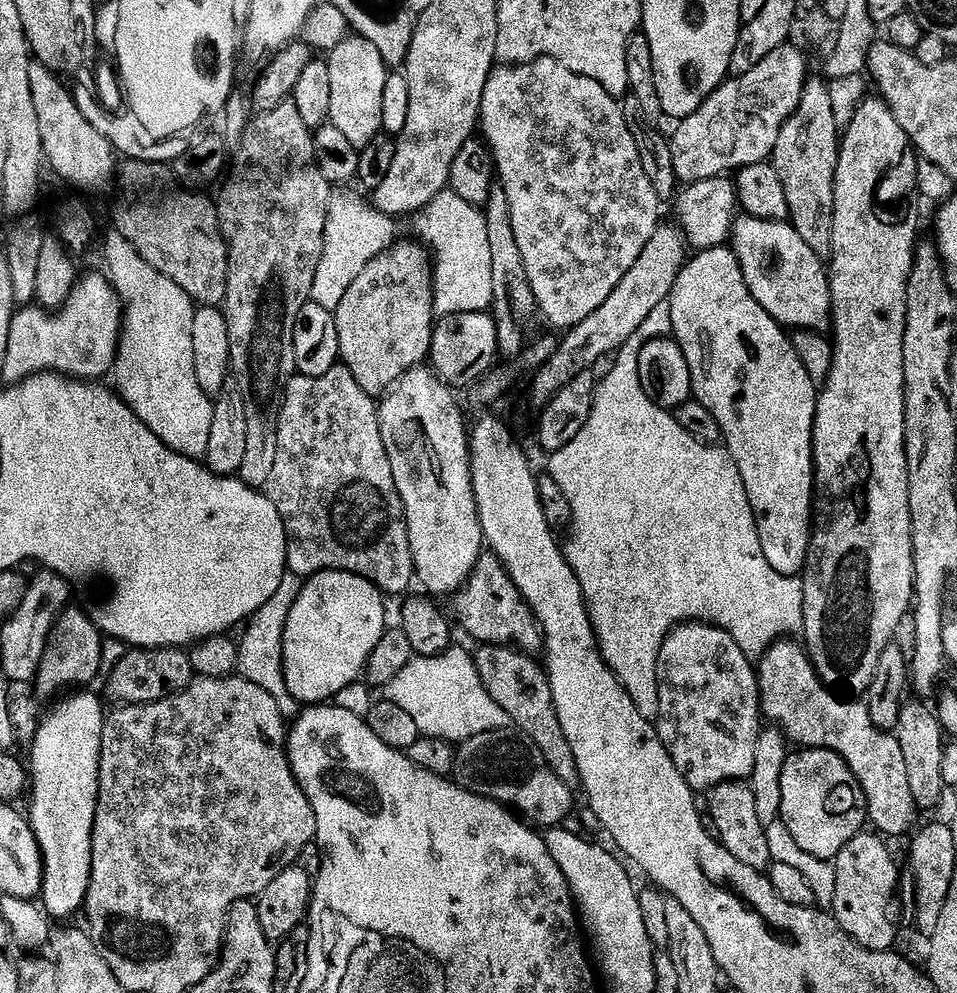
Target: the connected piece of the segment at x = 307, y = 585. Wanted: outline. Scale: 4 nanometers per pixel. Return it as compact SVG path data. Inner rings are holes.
M320 572L304 580L298 602L290 606L290 618L286 618L284 631L284 677L286 688L296 701L304 706L335 701L340 691L365 675L367 660L386 630L384 600L385 593L358 574Z

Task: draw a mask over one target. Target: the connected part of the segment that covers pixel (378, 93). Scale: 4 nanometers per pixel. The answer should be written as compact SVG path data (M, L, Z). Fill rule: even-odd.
M349 35L327 53L330 66L330 114L328 119L355 148L365 148L384 132L382 126L382 94L390 69L384 63L378 46L360 35Z

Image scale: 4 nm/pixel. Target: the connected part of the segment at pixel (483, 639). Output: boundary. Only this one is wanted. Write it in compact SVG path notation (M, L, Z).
M491 550L481 552L470 578L459 592L451 597L450 603L456 611L456 620L481 645L515 645L522 652L536 654L543 649L544 634L536 615L522 598L518 586L510 578L504 564Z

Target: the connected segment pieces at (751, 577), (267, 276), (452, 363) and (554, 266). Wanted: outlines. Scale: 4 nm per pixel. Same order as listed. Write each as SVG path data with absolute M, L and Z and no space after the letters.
M667 299L658 302L658 307L650 313L650 318L646 318L646 322L642 322L640 331L633 334L620 347L616 353L614 370L605 376L604 380L599 381L590 422L586 422L582 434L578 434L578 438L574 438L574 442L570 442L562 450L551 453L549 460L552 461L546 468L547 475L552 476L554 482L558 482L558 486L562 486L562 494L566 494L566 498L570 502L572 511L570 534L572 537L569 538L568 544L566 540L563 545L564 557L568 559L570 570L574 572L582 586L582 594L584 601L588 603L590 622L596 631L596 640L600 643L602 658L622 682L622 686L630 694L634 706L638 706L642 718L653 722L660 713L658 710L660 651L666 638L679 624L699 622L726 630L734 638L734 642L738 642L742 654L746 654L746 658L753 662L760 661L768 652L768 647L777 640L799 637L804 630L804 581L800 576L778 574L778 570L774 570L774 566L770 566L770 562L766 562L766 554L762 554L762 542L758 538L758 526L754 518L754 510L750 506L750 498L746 494L746 486L742 482L742 474L738 470L734 458L728 453L727 447L706 444L694 434L690 434L690 430L683 428L679 419L669 409L659 408L645 392L638 370L640 351L646 341L669 335L669 321L670 302Z
M294 103L274 106L274 110L253 115L248 121L248 128L244 131L244 137L238 141L237 150L234 152L234 159L230 164L230 171L223 181L224 189L220 192L218 199L218 211L220 213L220 228L224 231L224 240L228 243L228 285L226 286L226 298L222 305L222 311L228 329L230 330L230 350L232 351L231 371L240 381L239 387L246 390L248 397L249 426L247 429L247 451L246 458L243 459L242 468L238 473L239 479L251 488L263 489L270 482L270 473L274 471L274 458L278 458L278 417L288 384L293 376L297 375L296 359L294 358L294 322L302 310L302 306L309 303L312 287L314 286L314 274L318 274L318 262L322 262L322 250L324 249L324 235L326 234L326 214L328 213L328 203L334 191L333 185L322 174L320 163L316 160L316 141L313 129L306 126L302 119L302 114L298 112L298 106Z
M471 312L441 316L432 329L430 364L437 376L453 390L479 385L484 377L497 367L500 347L495 315Z
M538 56L529 64L513 64L511 66L493 67L488 76L486 90L480 103L479 131L482 139L492 153L492 163L499 187L504 189L507 200L510 201L510 219L514 222L514 239L518 241L518 250L522 254L522 263L526 265L526 278L530 278L530 290L534 290L536 306L541 317L544 316L559 330L567 330L578 326L578 322L586 322L606 298L626 278L626 270L638 262L638 254L642 254L646 242L654 234L661 223L660 208L662 201L654 194L654 186L650 186L650 178L646 178L646 170L642 170L642 158L638 154L638 146L634 142L634 134L630 126L626 126L626 118L621 101L610 95L598 82L570 70L562 62L549 56Z

